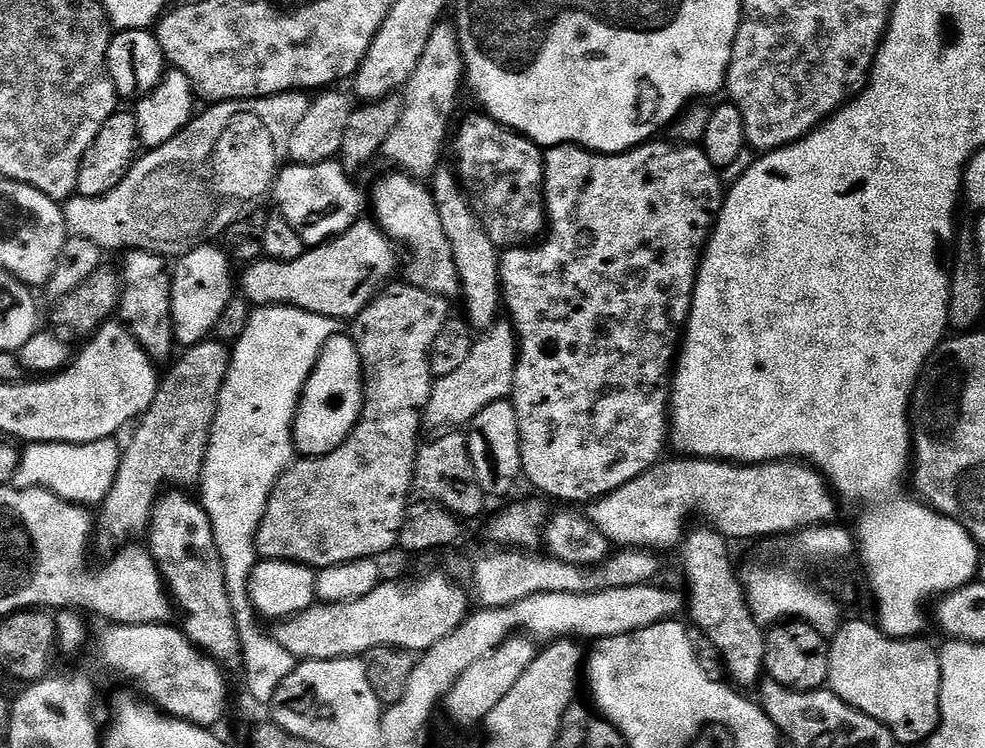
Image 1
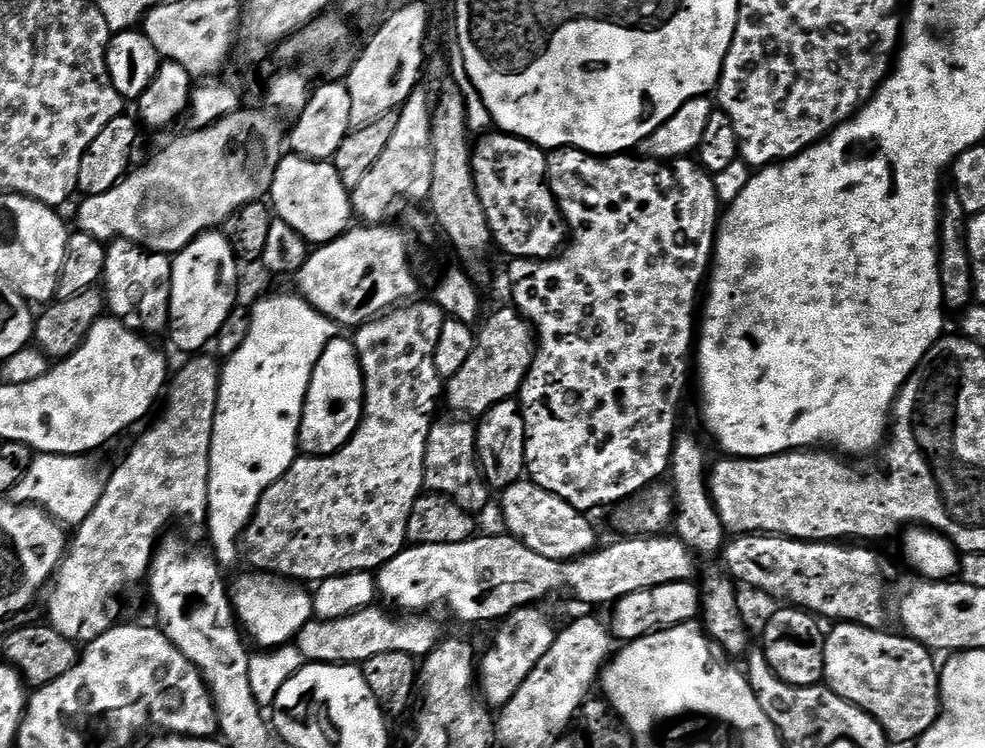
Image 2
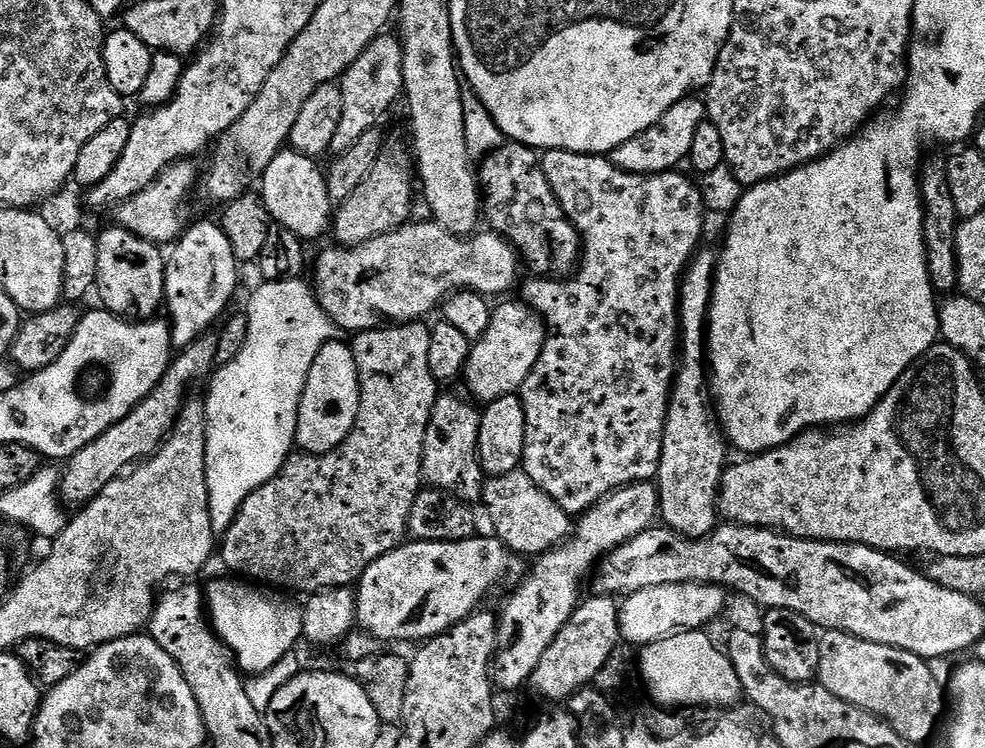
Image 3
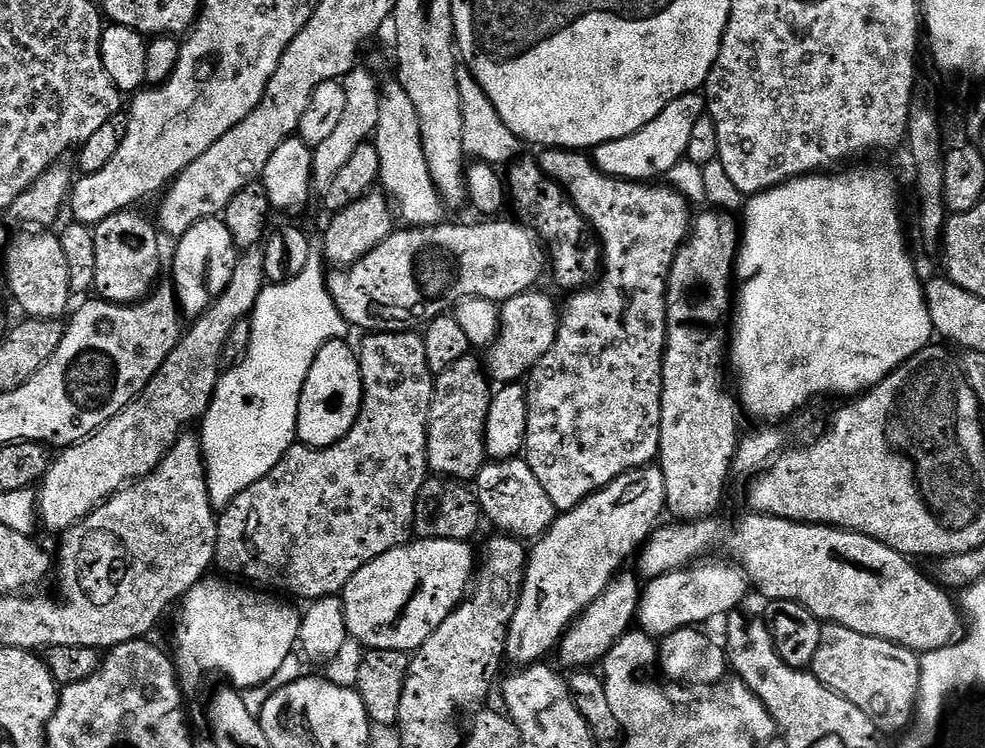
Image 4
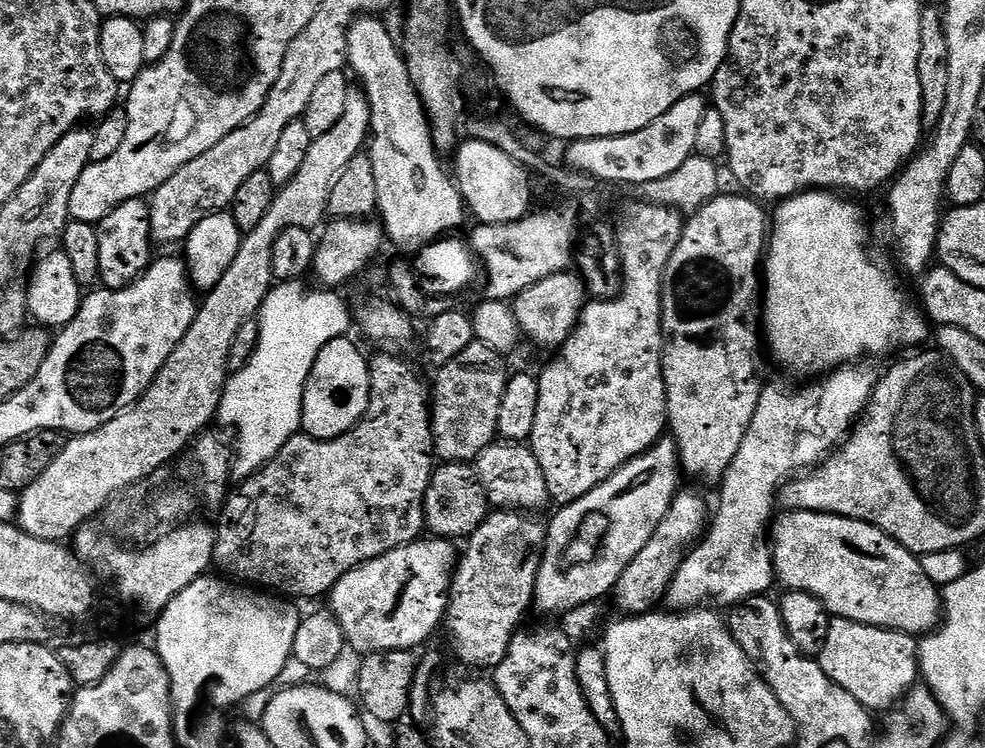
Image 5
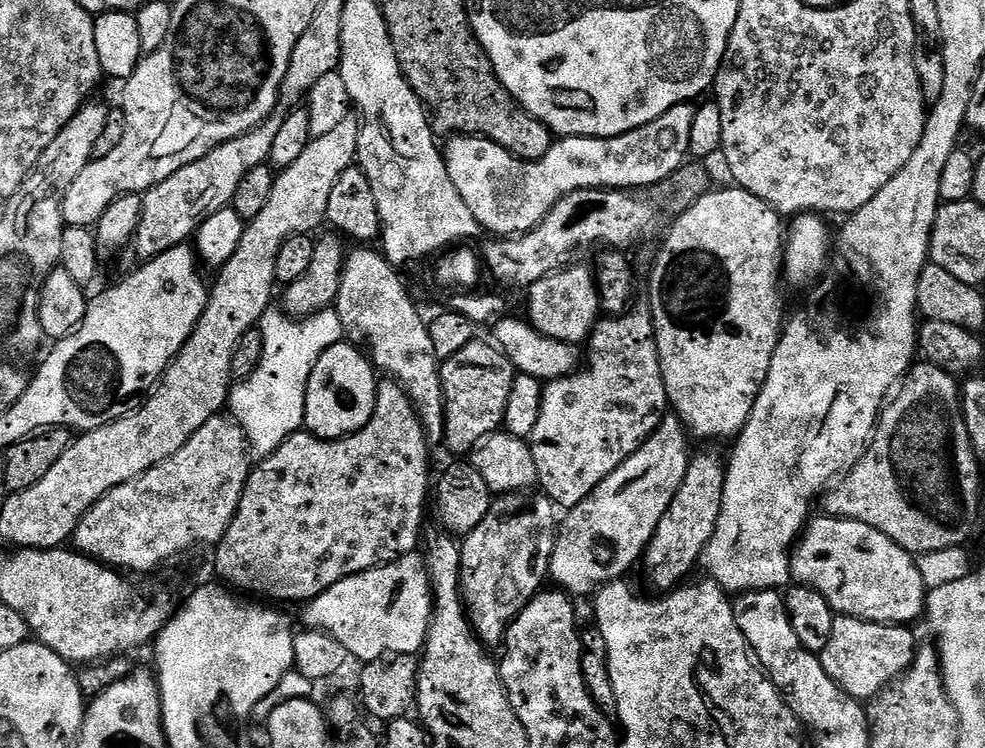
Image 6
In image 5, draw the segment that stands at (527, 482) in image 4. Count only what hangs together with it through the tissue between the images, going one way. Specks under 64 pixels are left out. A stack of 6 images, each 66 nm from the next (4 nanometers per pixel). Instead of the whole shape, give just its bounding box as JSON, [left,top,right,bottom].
[474,441,551,511]

